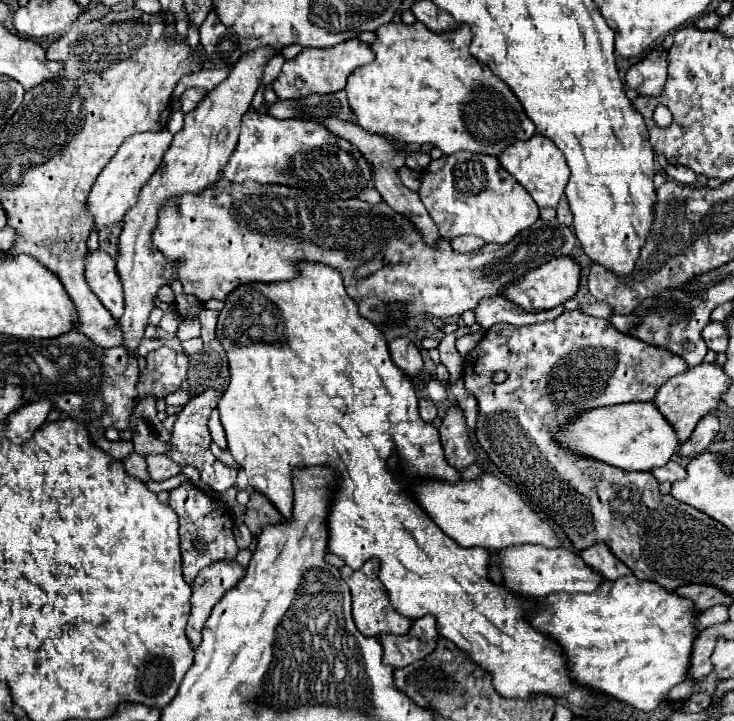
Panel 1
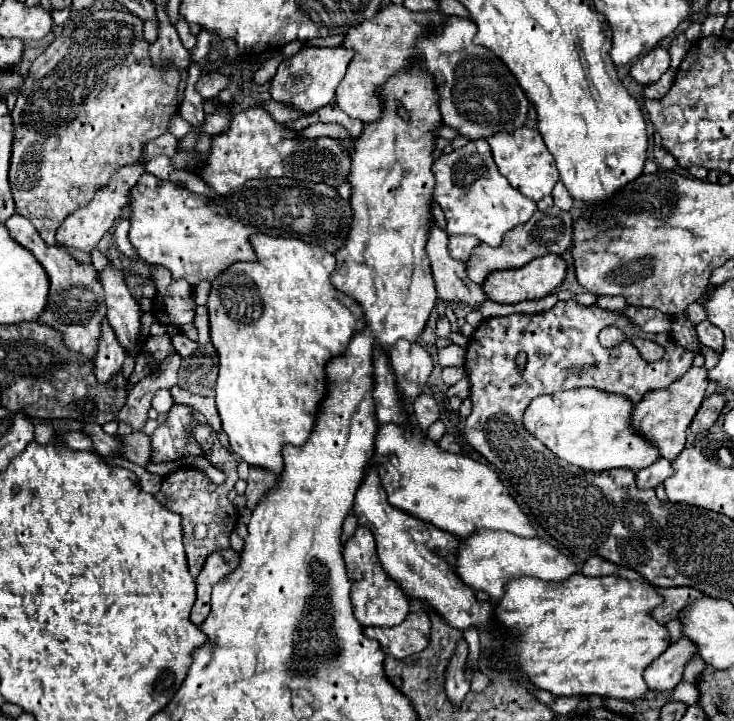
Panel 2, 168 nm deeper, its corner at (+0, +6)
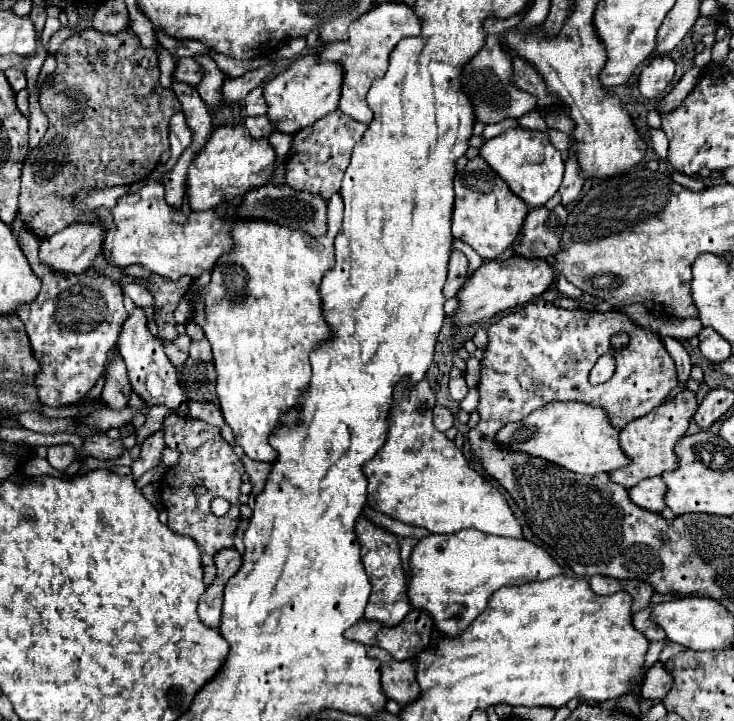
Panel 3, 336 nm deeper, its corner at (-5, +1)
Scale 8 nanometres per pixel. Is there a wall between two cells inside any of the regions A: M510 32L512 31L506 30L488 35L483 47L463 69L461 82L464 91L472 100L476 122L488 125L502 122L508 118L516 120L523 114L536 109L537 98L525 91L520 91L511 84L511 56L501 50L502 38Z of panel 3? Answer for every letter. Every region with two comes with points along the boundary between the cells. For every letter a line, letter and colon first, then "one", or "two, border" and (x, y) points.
A: one

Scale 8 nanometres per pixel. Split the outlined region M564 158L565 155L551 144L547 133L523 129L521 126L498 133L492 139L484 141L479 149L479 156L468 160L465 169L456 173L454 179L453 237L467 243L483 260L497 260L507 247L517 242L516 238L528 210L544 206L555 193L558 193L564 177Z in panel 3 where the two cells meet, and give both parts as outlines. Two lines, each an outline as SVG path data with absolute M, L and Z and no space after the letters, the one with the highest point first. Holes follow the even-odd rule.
M514 127L484 141L479 156L507 183L509 189L528 205L528 208L544 206L555 193L564 177L565 155L551 144L549 135L541 131Z
M481 159L467 161L465 169L454 179L455 202L452 213L452 234L455 239L467 243L483 260L497 260L507 247L517 242L528 205L518 198L507 183Z

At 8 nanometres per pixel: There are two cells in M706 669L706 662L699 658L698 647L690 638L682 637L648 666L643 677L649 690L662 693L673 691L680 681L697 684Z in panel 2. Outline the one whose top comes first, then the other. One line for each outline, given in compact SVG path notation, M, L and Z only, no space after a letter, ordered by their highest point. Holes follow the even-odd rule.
M690 638L676 640L644 671L643 677L648 689L659 693L673 691L683 681L687 662L697 655L698 647Z
M699 655L693 657L690 662L687 662L686 669L684 669L683 681L691 681L691 683L697 684L699 678L703 678L706 669L706 662L703 662Z

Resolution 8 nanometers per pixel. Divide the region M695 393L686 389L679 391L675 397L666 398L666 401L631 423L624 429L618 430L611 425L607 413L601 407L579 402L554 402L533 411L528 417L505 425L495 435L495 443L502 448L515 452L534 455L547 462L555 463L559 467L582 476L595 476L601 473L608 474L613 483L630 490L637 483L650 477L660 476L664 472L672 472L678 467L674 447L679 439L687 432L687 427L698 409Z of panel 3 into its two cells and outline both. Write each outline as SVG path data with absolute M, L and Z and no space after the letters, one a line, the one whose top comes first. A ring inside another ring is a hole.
M687 388L683 389L672 399L666 398L666 401L656 407L654 411L634 419L620 430L620 447L626 457L630 459L630 463L626 467L608 473L613 483L630 490L644 479L660 476L664 472L672 472L678 467L674 447L679 439L684 437L689 423L697 412L698 401L695 398L695 393Z
M554 402L533 411L528 417L507 423L495 435L495 443L507 450L545 459L578 475L595 476L601 473L608 474L629 465L630 459L620 447L619 433L620 430L611 425L607 413L601 407L579 402Z

